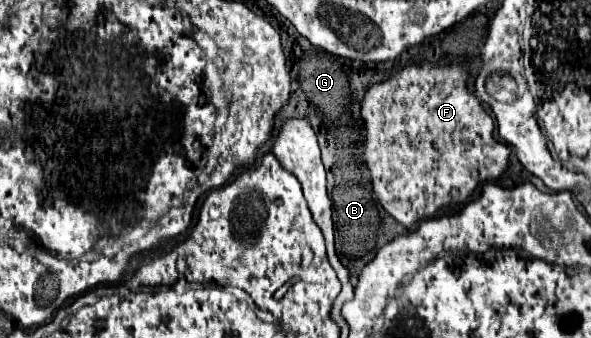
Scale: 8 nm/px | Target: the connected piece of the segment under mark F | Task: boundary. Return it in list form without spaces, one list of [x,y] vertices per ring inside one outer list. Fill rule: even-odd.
[[[406,66],[386,84],[372,86],[364,96],[364,158],[372,172],[374,192],[386,212],[406,228],[432,216],[438,208],[466,202],[480,184],[498,178],[508,164],[510,148],[492,138],[492,118],[466,90],[466,78],[468,72],[462,66]],[[426,138],[432,140],[424,144]],[[452,140],[456,144],[448,146]]]

